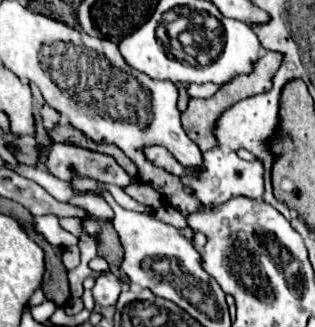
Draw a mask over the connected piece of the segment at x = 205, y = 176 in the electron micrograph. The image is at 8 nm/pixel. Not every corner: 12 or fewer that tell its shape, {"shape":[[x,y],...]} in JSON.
{"shape":[[145,148],[147,160],[193,186],[203,208],[233,196],[263,196],[261,160],[235,150],[205,152],[193,176],[165,148]]}

